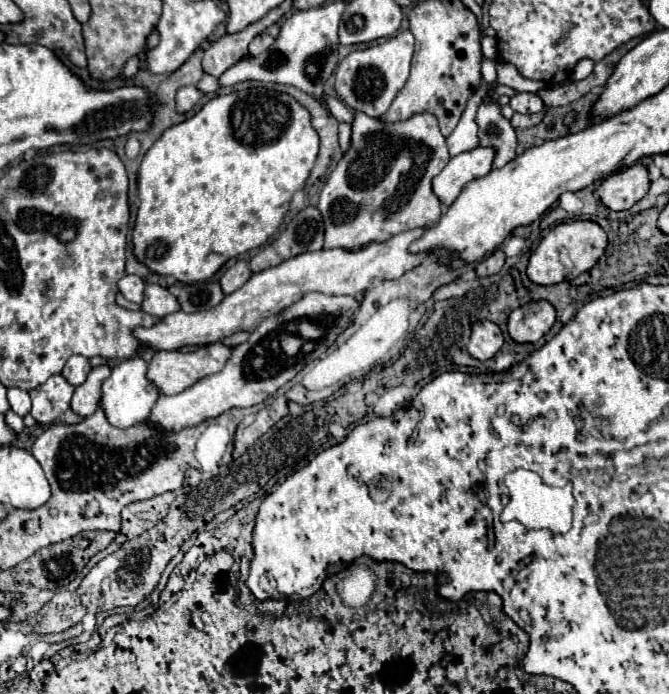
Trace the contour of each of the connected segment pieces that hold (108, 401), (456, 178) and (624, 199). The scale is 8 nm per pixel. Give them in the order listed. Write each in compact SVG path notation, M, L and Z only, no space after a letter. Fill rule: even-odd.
M133 357L133 359L117 363L111 369L111 375L103 381L99 405L105 411L105 417L111 425L115 425L119 429L127 429L127 427L143 423L149 417L149 413L159 397L159 391L151 381L147 381L145 373L147 373L147 363L141 357Z
M475 147L453 157L447 167L433 179L433 191L437 193L441 203L451 205L461 193L463 185L487 175L491 171L493 157L493 147Z
M641 163L617 171L601 181L597 187L599 199L611 211L627 211L641 201L649 191L649 175Z

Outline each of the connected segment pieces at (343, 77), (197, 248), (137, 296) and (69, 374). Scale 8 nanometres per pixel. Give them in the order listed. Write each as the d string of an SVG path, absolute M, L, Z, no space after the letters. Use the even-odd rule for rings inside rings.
M403 31L383 43L375 43L367 49L357 49L349 53L337 67L335 73L335 91L343 103L347 103L353 111L361 111L369 117L383 115L397 91L405 85L409 77L409 65L414 55L415 39L411 31Z
M253 87L207 101L191 119L167 129L141 161L141 205L133 229L135 257L151 271L173 275L181 283L211 279L229 259L261 247L279 229L291 197L303 189L317 153L319 135L311 125L311 115L287 93Z
M125 275L119 283L119 291L123 293L125 299L133 301L133 303L141 303L143 301L143 291L145 291L145 281L137 275Z
M73 355L73 357L65 363L65 367L63 367L63 375L67 377L69 383L73 383L73 385L77 387L77 385L81 385L81 383L85 381L89 369L91 369L91 365L89 365L89 359L87 359L87 357Z

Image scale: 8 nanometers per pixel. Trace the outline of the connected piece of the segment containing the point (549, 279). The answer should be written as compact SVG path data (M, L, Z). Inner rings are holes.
M595 221L559 223L541 239L537 249L529 257L527 277L537 285L557 285L561 281L575 279L597 263L605 247L607 247L607 233Z

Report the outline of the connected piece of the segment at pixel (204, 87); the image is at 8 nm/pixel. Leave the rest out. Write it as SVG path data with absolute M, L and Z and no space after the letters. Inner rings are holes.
M205 74L198 83L197 88L203 93L208 93L208 91L216 92L220 88L218 78L209 74Z

